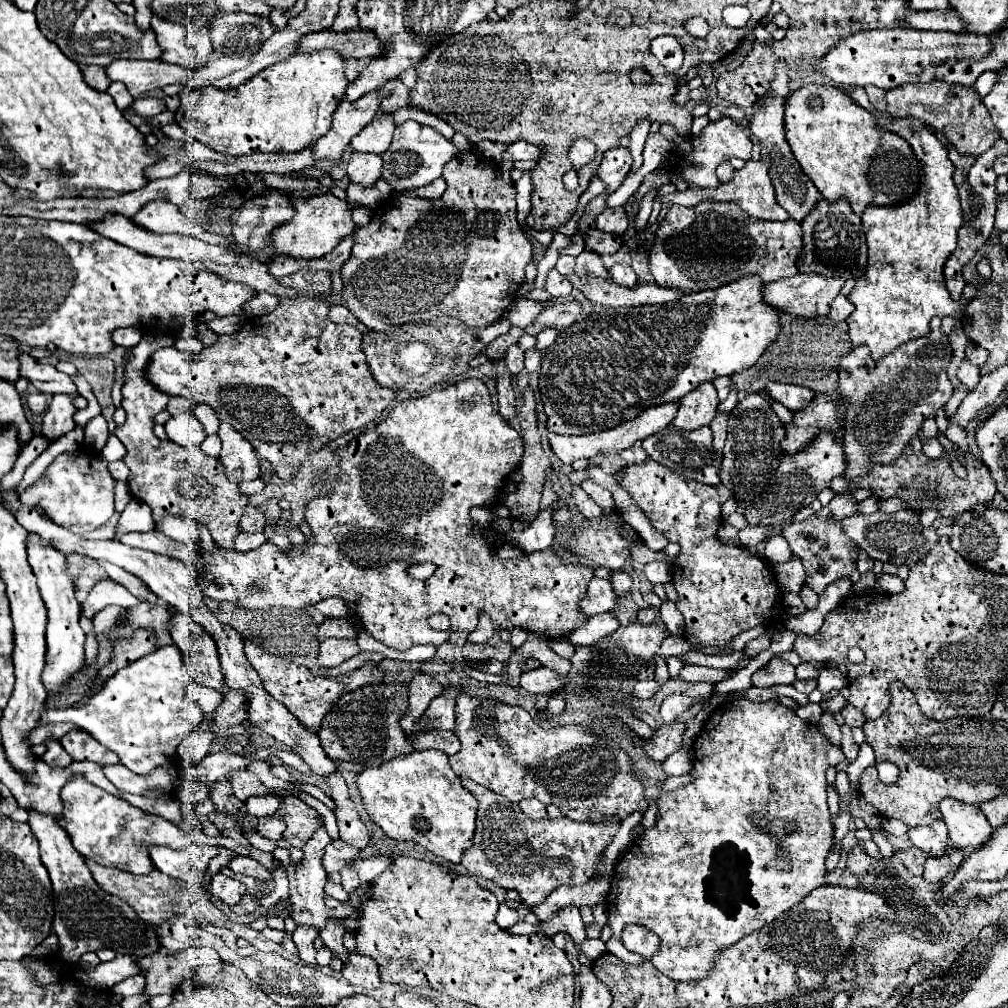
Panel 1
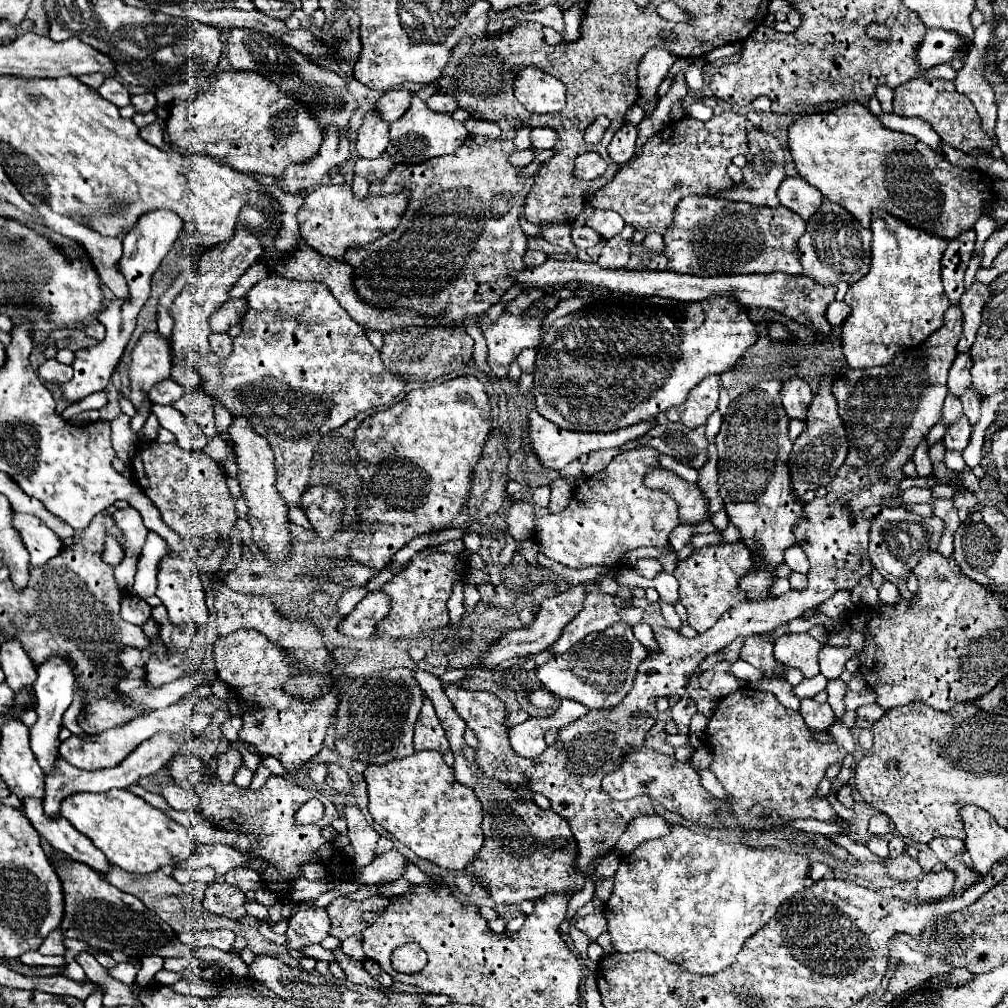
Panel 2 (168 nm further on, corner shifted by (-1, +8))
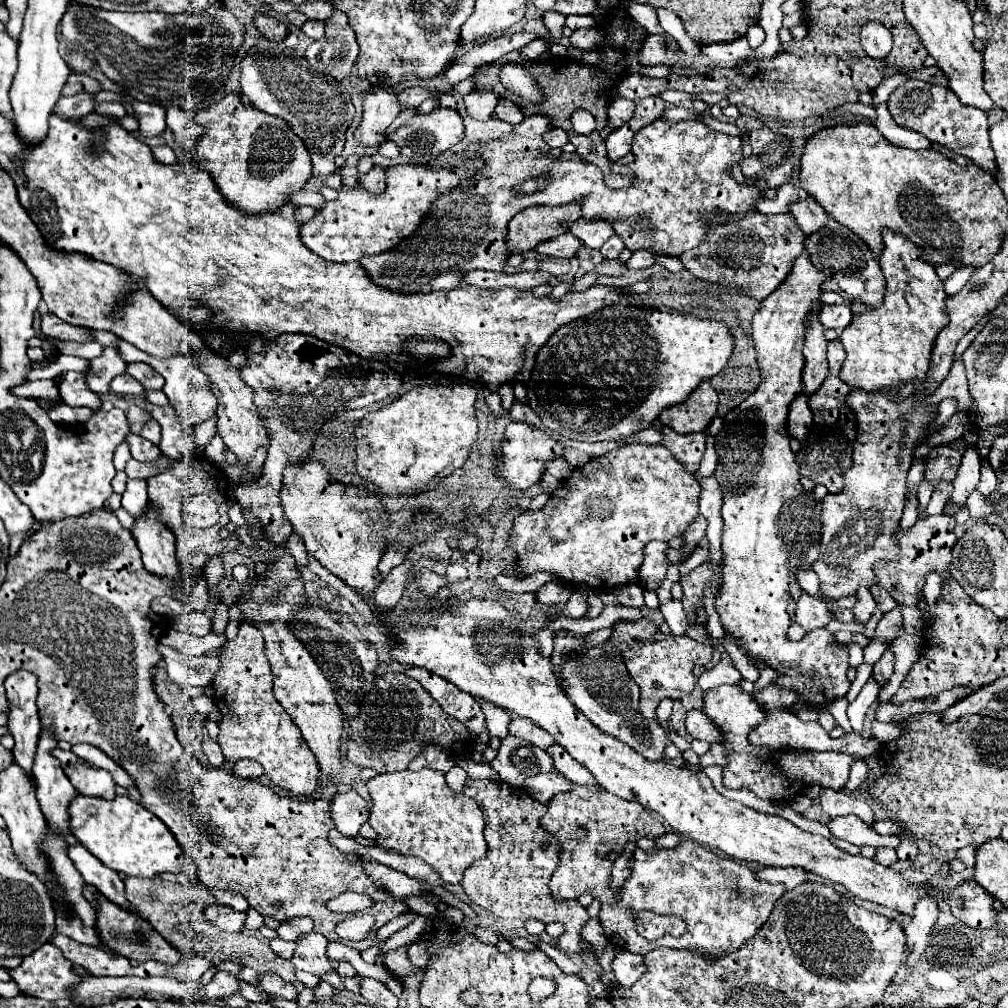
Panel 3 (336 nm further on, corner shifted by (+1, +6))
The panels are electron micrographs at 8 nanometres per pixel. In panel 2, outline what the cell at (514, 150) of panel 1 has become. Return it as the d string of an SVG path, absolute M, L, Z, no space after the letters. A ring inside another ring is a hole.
M539 127L531 131L531 145L535 149L553 149L557 143L557 135L551 127Z

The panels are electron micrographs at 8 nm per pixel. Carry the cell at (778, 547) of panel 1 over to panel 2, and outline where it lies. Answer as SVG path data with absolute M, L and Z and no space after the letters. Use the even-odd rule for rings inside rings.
M799 545L795 547L789 547L785 551L785 563L791 567L791 571L799 571L799 573L807 573L809 571L809 561L807 561L807 555L803 553L803 549Z

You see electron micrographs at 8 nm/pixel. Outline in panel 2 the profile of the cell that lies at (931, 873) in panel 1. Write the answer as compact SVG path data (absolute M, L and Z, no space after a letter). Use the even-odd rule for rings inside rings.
M947 869L939 871L939 873L925 873L925 877L921 879L921 883L917 885L917 893L915 899L917 903L933 903L939 899L945 899L951 895L951 885L953 885L955 875Z

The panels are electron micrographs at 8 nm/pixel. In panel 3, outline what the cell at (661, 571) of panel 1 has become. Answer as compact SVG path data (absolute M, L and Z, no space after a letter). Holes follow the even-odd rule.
M671 599L669 603L661 605L659 611L663 613L663 617L665 617L665 621L667 621L667 625L669 625L669 629L671 629L673 635L683 635L685 633L685 629L687 629L687 617L683 613L681 601Z

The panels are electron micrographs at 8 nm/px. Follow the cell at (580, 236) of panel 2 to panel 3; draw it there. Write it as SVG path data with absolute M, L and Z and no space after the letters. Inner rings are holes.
M569 231L569 233L563 233L561 237L543 241L541 245L537 245L535 251L539 255L547 255L547 257L573 257L581 247L583 247L583 243Z

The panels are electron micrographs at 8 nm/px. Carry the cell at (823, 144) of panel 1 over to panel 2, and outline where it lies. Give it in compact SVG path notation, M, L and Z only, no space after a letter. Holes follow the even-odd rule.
M845 103L831 113L819 115L803 115L789 127L789 149L797 167L797 173L813 187L817 187L825 199L839 203L845 207L863 227L871 225L871 211L881 209L907 225L915 225L915 229L927 231L931 235L939 235L947 241L959 237L963 231L973 229L973 223L987 215L1003 227L1005 221L993 215L995 189L993 179L989 183L989 175L979 169L963 169L951 165L941 153L921 143L913 135L889 131L885 129L875 115L869 113L861 103Z

